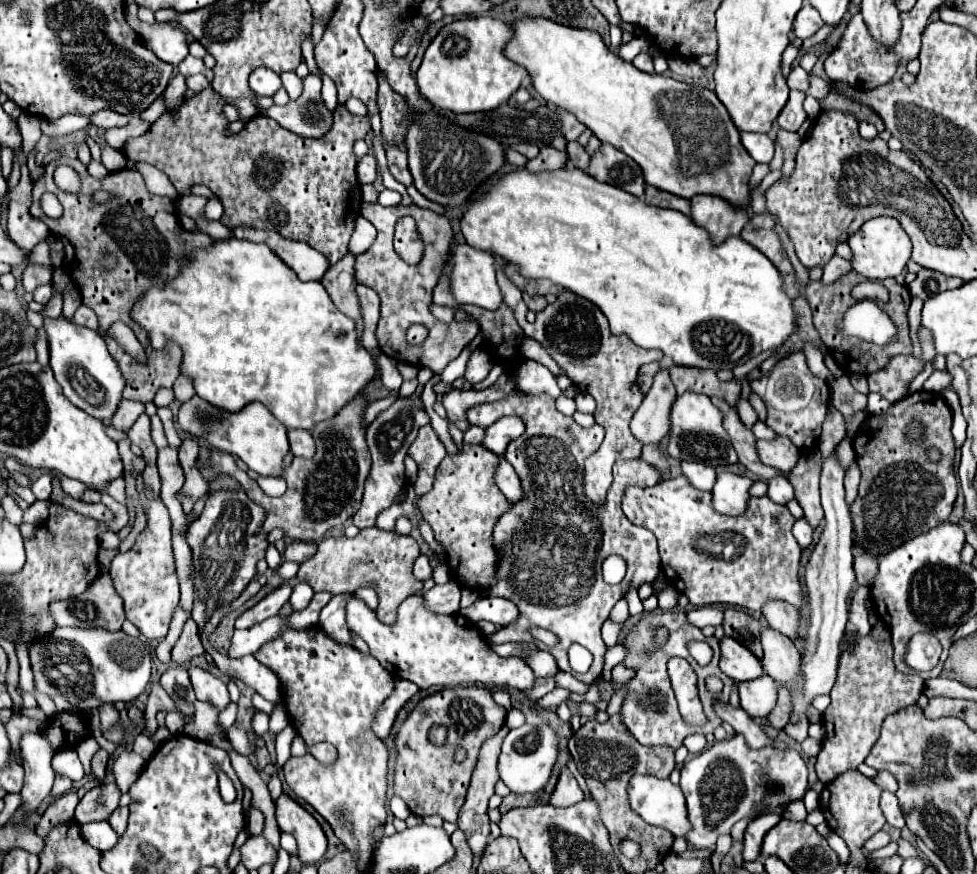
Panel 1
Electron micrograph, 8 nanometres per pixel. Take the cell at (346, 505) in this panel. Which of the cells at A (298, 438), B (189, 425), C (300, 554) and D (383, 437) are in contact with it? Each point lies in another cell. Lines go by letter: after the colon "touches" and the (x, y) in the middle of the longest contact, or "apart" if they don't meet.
A: touches (315, 448)
B: touches (225, 453)
C: touches (302, 541)
D: touches (367, 474)

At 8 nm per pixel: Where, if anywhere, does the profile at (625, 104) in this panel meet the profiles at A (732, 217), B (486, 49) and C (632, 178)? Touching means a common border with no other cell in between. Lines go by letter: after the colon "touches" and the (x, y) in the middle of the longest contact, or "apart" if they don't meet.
A: touches (720, 198)
B: touches (508, 57)
C: touches (628, 156)

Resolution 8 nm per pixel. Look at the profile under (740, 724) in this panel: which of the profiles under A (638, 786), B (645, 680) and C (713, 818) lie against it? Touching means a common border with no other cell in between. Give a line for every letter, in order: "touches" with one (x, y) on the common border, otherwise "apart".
A: apart
B: touches (716, 712)
C: touches (748, 745)

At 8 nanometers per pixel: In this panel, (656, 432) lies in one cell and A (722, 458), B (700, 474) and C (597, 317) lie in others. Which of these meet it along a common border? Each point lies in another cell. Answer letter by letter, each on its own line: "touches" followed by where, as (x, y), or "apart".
A: touches (668, 416)
B: apart
C: touches (630, 421)

